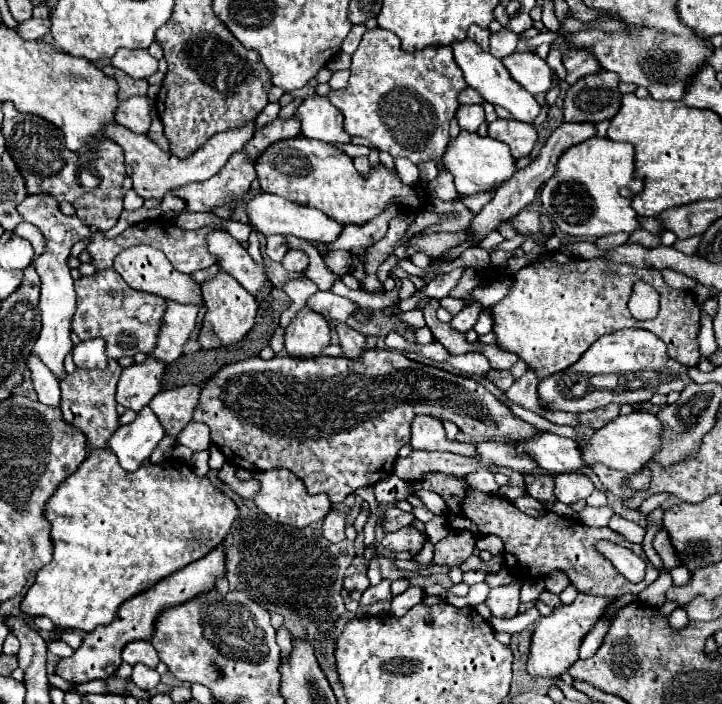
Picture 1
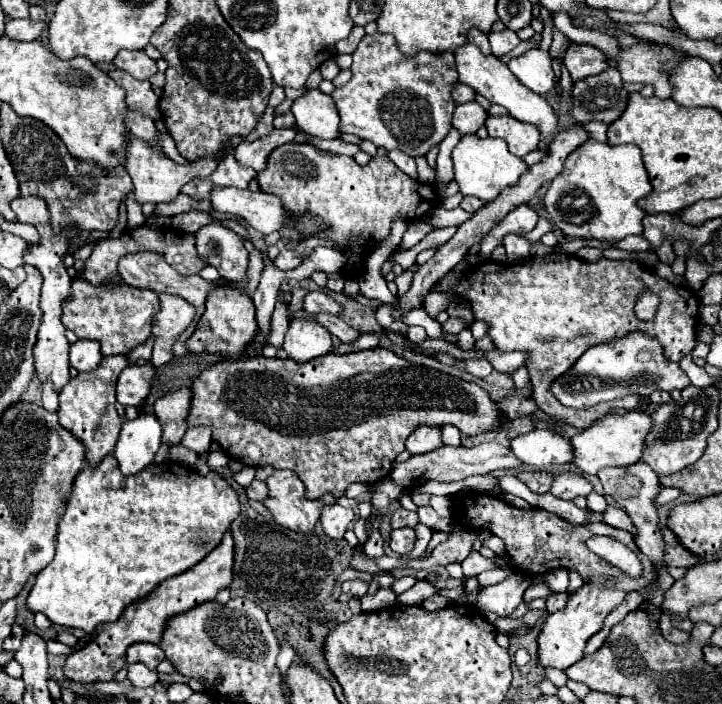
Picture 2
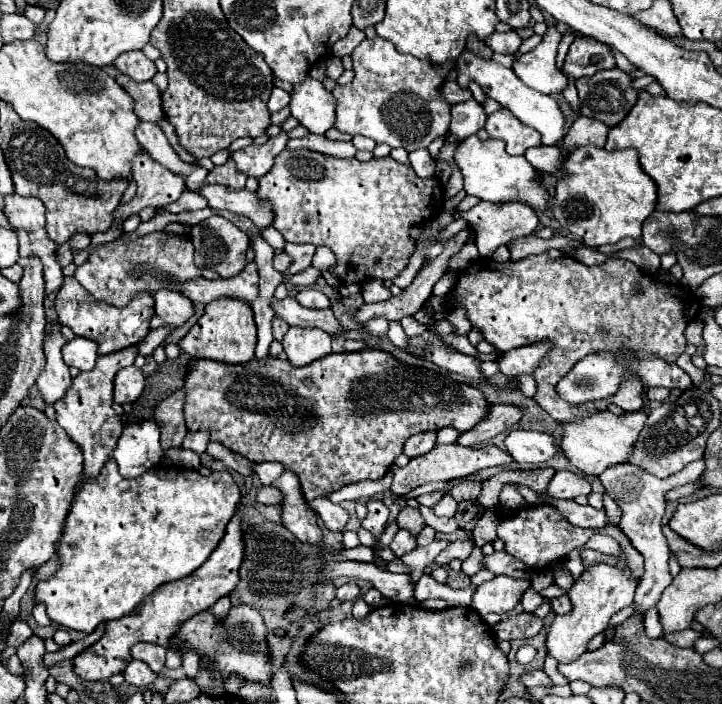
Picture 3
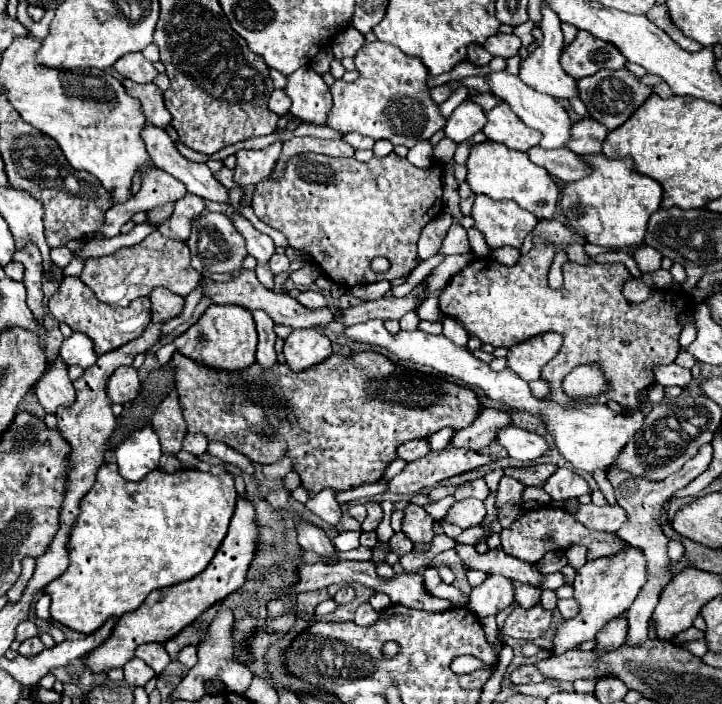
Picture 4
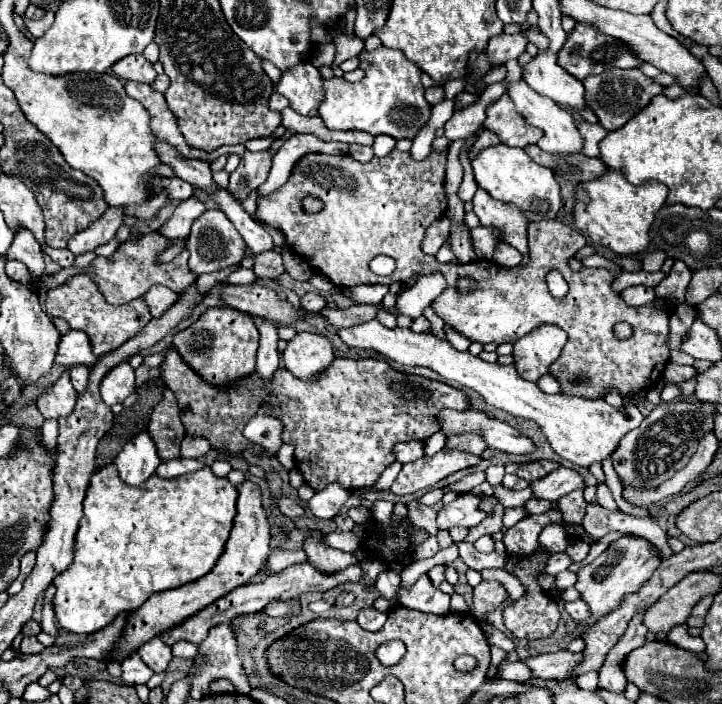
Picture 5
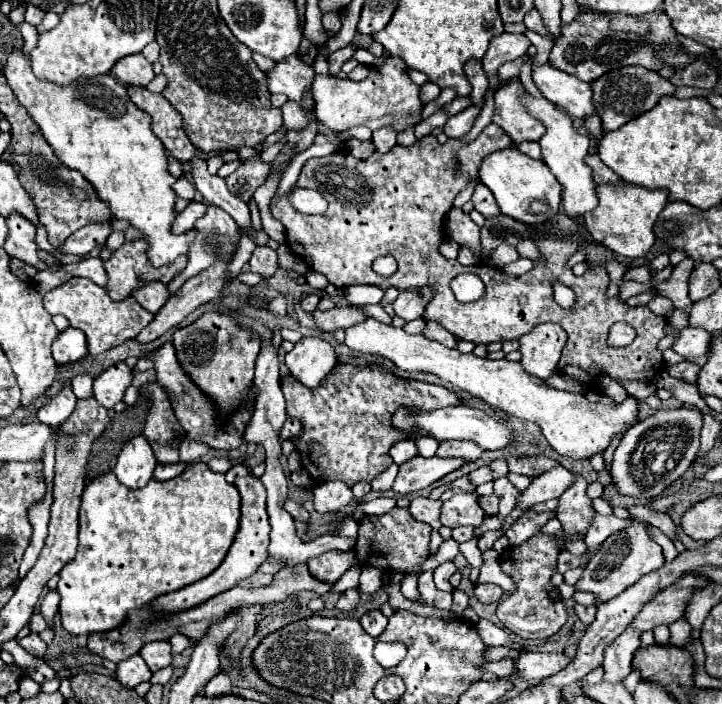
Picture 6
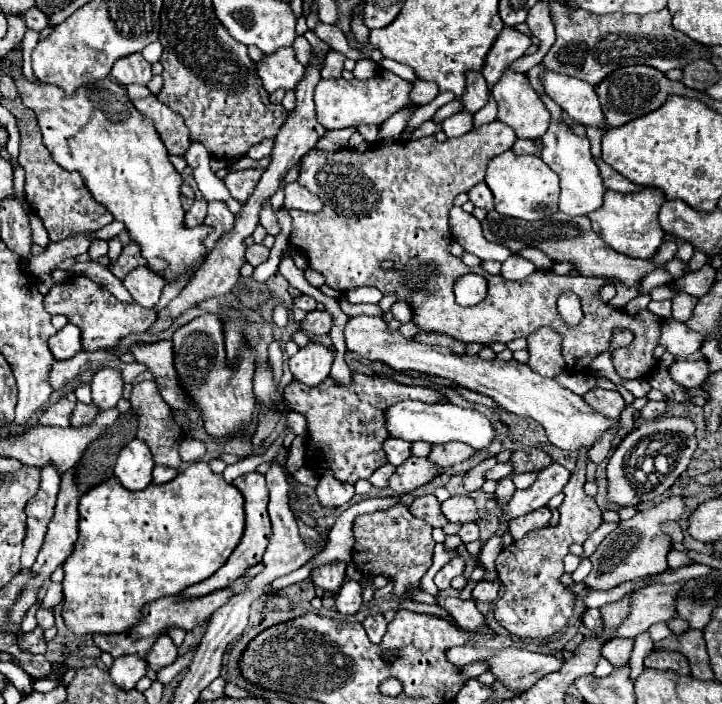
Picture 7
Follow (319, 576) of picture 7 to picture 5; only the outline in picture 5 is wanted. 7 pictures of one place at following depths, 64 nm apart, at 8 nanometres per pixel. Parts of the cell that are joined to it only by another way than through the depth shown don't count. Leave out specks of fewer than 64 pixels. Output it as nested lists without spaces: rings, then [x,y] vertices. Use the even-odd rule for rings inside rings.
[[[312,530],[304,542],[304,550],[308,554],[308,562],[322,572],[338,572],[346,566],[358,562],[354,554],[340,552],[324,544],[324,534],[320,530]]]

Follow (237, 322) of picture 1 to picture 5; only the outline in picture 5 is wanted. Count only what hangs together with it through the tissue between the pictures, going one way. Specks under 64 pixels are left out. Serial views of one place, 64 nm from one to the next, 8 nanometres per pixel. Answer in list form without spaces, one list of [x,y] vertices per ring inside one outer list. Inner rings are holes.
[[[208,308],[190,328],[174,336],[172,346],[204,380],[210,380],[212,384],[228,384],[254,370],[258,336],[256,326],[246,312],[232,308]]]

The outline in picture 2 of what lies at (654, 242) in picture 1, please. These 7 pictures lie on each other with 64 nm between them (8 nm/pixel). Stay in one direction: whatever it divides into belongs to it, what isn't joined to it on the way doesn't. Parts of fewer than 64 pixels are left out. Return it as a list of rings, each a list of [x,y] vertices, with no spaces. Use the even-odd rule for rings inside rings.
[[[642,234],[626,236],[622,242],[618,242],[618,248],[620,248],[620,250],[628,250],[628,252],[644,252],[644,250],[652,250],[650,242],[648,242]]]

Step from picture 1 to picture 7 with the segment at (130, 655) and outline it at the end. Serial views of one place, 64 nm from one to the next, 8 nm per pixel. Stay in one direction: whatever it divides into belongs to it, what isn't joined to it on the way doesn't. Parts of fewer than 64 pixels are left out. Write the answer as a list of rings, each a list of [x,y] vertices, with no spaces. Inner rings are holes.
[[[160,636],[160,638],[152,644],[152,648],[148,650],[146,662],[148,662],[148,666],[150,666],[154,672],[158,672],[160,668],[172,664],[172,662],[176,660],[176,656],[178,656],[178,648],[174,646],[174,642],[172,642],[168,636]]]

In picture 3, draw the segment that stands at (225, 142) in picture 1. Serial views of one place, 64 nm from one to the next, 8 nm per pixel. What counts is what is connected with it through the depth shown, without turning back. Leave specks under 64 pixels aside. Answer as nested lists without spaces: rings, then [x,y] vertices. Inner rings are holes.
[[[140,150],[132,158],[132,178],[136,180],[138,186],[136,196],[128,204],[118,206],[114,224],[128,218],[130,214],[140,212],[146,206],[162,208],[166,204],[172,204],[186,190],[184,176],[174,174],[156,160],[152,160],[152,156],[146,150]]]

